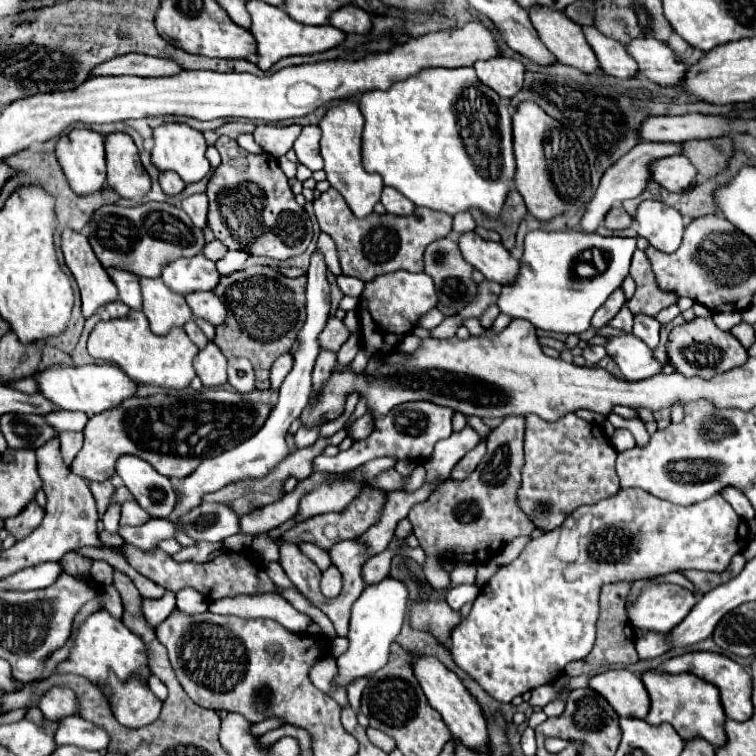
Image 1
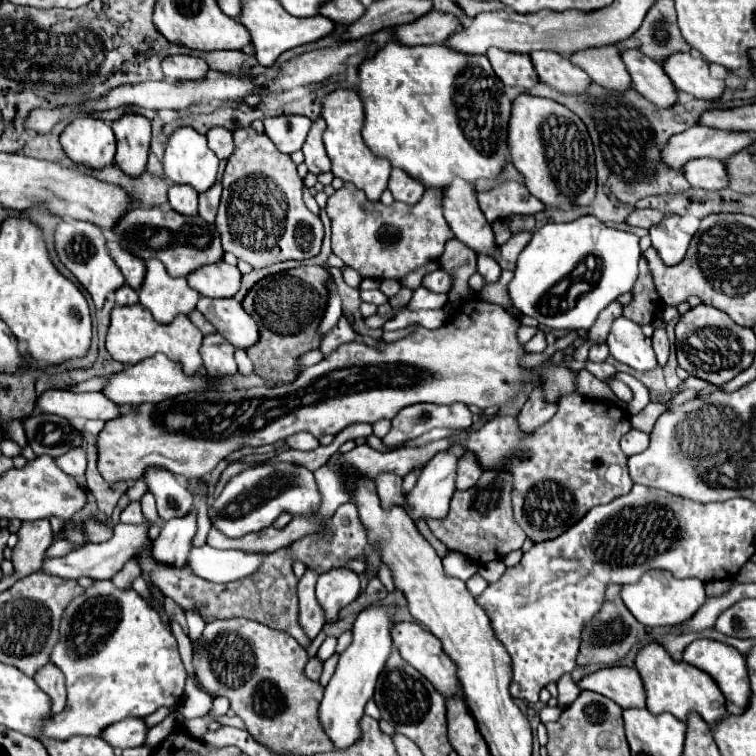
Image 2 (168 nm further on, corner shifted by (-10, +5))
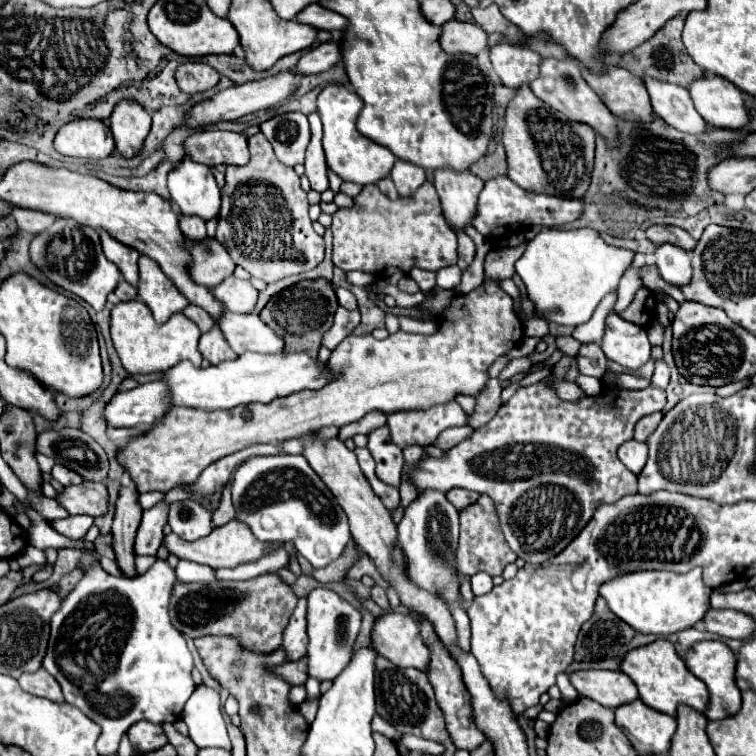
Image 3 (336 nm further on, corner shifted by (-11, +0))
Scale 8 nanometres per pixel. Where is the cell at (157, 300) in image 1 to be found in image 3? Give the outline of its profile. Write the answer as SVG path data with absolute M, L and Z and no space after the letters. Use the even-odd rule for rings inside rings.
M140 256L140 284L138 298L152 310L158 324L164 324L172 314L182 312L190 302L174 282L162 272L162 268L148 256Z

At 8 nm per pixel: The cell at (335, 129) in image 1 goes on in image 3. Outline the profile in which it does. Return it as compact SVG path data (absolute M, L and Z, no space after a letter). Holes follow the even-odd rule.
M330 84L318 96L318 114L324 124L322 144L324 144L328 168L334 174L338 174L344 182L366 186L366 184L378 184L380 180L384 180L390 174L396 158L392 158L390 150L384 150L384 146L376 146L376 142L364 138L356 130L356 118L360 114L360 108L362 108L362 100L354 92L350 92L346 86Z

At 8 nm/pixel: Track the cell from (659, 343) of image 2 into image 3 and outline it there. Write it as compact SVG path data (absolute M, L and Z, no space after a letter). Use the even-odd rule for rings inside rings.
M654 360L654 362L656 362L656 370L654 370L650 384L656 386L656 388L666 388L668 380L670 380L670 368L664 360Z

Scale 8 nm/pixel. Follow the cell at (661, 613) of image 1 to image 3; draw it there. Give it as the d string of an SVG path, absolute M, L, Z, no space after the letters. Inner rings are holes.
M694 568L688 574L676 572L658 572L658 570L638 570L632 574L624 574L612 582L606 582L600 588L600 594L606 598L610 610L634 626L634 630L642 634L658 634L668 636L686 628L692 628L698 620L704 618L710 608L710 592L712 588L704 586L702 570Z

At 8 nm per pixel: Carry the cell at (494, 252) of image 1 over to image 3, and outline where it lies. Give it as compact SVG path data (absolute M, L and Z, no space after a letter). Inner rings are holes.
M438 170L434 176L434 186L440 196L446 222L456 226L456 230L464 232L464 228L470 226L472 218L476 216L478 194L484 182L472 172L452 174L450 170Z

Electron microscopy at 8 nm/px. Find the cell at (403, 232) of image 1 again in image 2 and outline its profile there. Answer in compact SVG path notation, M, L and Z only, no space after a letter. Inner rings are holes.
M345 183L327 201L327 215L331 219L333 253L353 267L361 277L371 279L403 279L417 267L437 261L443 255L443 247L455 235L447 225L441 209L441 191L425 189L423 197L415 205L383 205L381 201L367 201L365 193L355 185Z

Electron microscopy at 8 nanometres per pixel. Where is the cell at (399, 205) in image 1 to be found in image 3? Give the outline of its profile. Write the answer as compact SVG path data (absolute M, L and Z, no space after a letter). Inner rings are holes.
M396 162L390 172L390 178L394 180L398 194L404 198L412 196L426 182L424 170L420 170L418 166L408 166L408 162Z

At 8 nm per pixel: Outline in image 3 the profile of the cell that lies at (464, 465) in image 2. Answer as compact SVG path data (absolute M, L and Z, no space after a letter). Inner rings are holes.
M454 488L454 490L448 490L446 496L448 496L448 500L450 500L458 510L462 510L464 506L476 502L476 498L478 498L480 494L478 494L478 492L472 492L472 490L466 490L466 488Z

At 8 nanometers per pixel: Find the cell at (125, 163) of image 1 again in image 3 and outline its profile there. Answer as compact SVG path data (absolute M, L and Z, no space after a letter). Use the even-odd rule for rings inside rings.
M118 102L112 116L110 116L110 128L114 134L116 150L126 158L134 158L150 132L150 114L134 104L134 102Z

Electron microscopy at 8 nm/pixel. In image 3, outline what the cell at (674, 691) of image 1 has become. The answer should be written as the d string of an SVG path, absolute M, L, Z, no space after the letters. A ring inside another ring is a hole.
M664 638L628 652L622 660L622 672L626 672L638 686L640 700L658 712L676 716L676 710L680 704L686 704L698 712L704 712L708 708L708 702L710 702L708 688L702 684L700 678L696 678L686 668L684 660L678 658L672 642L668 642Z

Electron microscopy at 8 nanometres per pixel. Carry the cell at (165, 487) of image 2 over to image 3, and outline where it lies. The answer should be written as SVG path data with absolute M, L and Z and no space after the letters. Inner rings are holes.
M194 500L172 502L168 506L168 526L184 540L204 538L212 532L212 514L200 508Z

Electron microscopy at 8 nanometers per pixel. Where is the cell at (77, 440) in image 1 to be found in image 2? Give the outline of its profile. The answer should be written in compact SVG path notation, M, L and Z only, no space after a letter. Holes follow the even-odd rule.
M71 449L69 453L57 457L55 463L59 465L59 469L63 469L63 473L67 473L71 477L83 477L85 475L87 459L85 459L85 451L83 449Z

